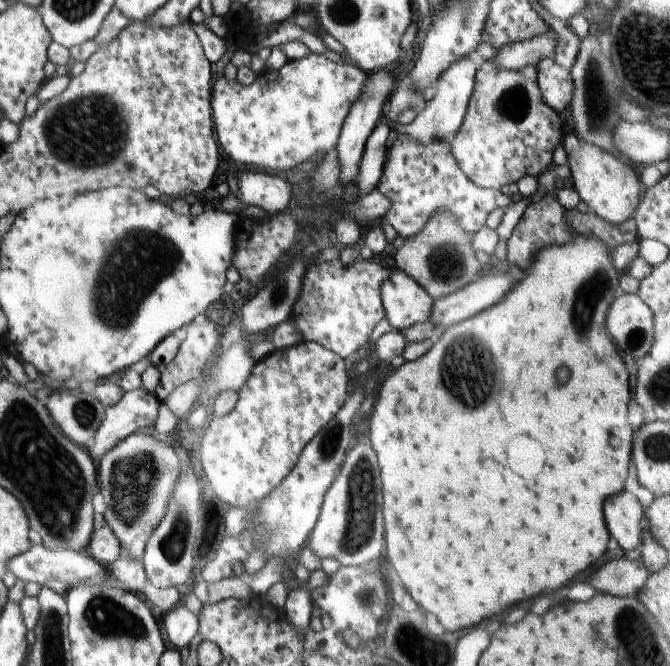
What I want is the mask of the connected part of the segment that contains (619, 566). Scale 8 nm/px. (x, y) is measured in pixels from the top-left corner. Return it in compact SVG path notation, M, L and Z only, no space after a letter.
M642 557L638 560L620 559L608 560L590 580L590 584L598 592L606 592L618 598L634 597L641 586L644 586L650 572Z

